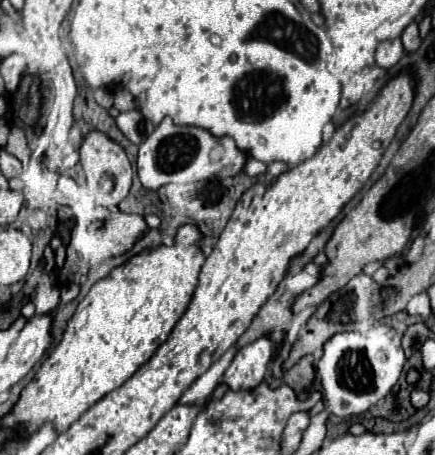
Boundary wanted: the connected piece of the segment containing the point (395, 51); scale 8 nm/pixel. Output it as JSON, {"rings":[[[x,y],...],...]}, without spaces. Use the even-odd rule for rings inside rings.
{"rings":[[[389,39],[379,43],[379,47],[375,49],[375,63],[383,69],[389,69],[401,59],[401,55],[403,55],[401,39]]]}

